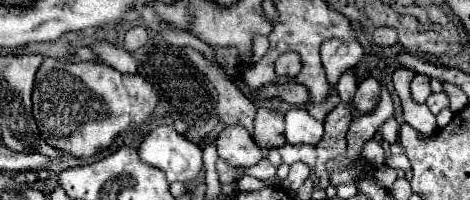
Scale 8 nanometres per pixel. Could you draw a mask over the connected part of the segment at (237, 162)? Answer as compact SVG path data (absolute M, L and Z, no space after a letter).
M240 125L226 127L216 139L216 147L218 157L232 167L254 167L262 159L260 147Z

